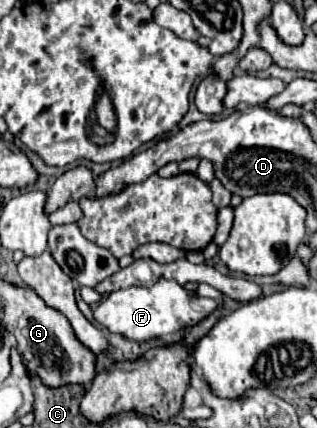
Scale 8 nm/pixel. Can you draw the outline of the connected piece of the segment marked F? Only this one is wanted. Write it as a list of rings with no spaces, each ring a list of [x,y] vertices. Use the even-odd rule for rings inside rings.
[[[161,279],[151,287],[129,287],[107,295],[105,301],[93,311],[95,319],[107,327],[111,333],[121,333],[135,341],[147,341],[153,337],[169,335],[181,331],[185,325],[195,325],[217,309],[217,301],[209,297],[199,297],[187,291],[183,285],[171,279]]]

